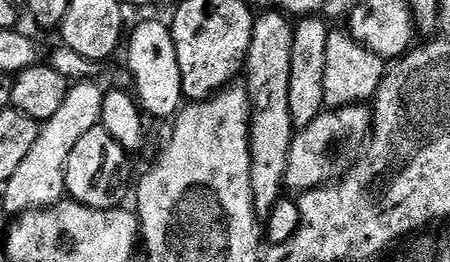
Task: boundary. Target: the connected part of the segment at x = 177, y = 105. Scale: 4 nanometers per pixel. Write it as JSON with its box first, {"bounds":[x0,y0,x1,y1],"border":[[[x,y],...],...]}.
{"bounds":[128,20,184,116],"border":[[[146,20],[143,24],[138,24],[134,28],[134,33],[129,33],[128,48],[130,44],[130,61],[128,67],[134,75],[134,85],[136,89],[136,99],[145,115],[150,116],[170,116],[183,107],[184,97],[182,95],[182,83],[180,82],[180,62],[176,62],[176,46],[170,33],[169,27],[158,20]]]}

